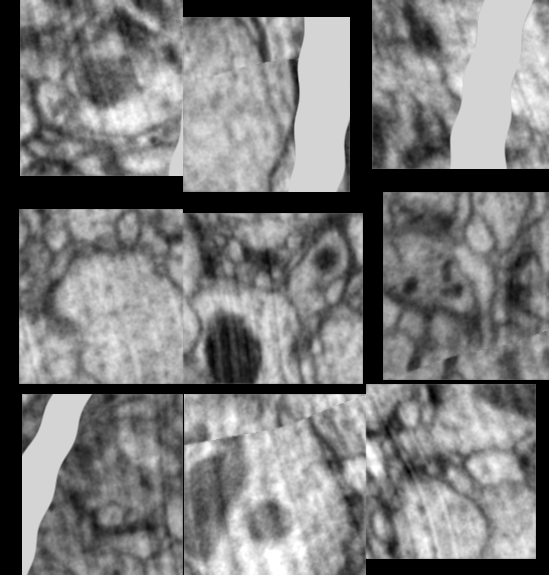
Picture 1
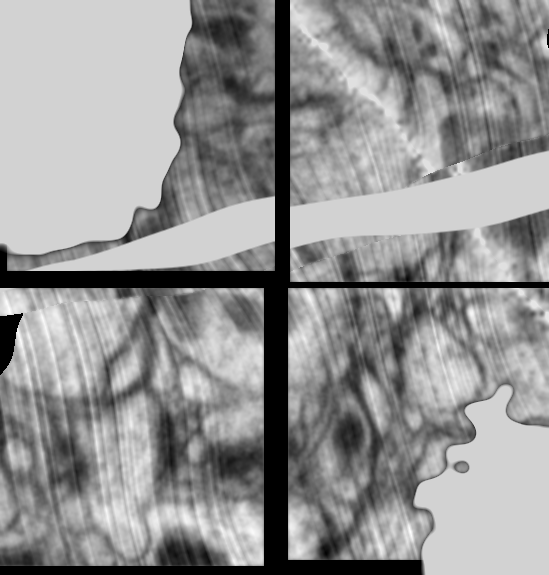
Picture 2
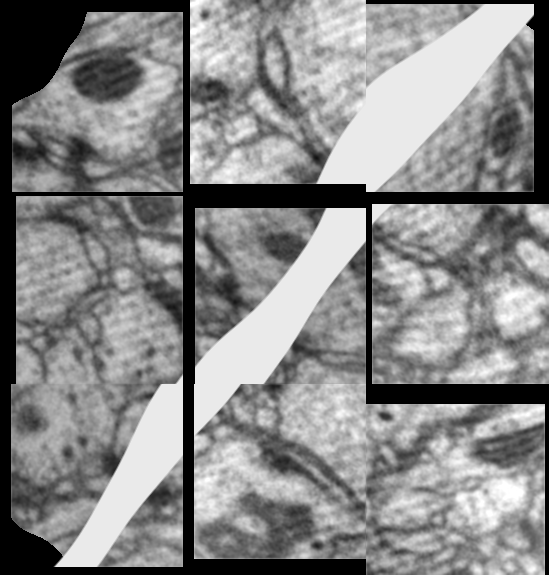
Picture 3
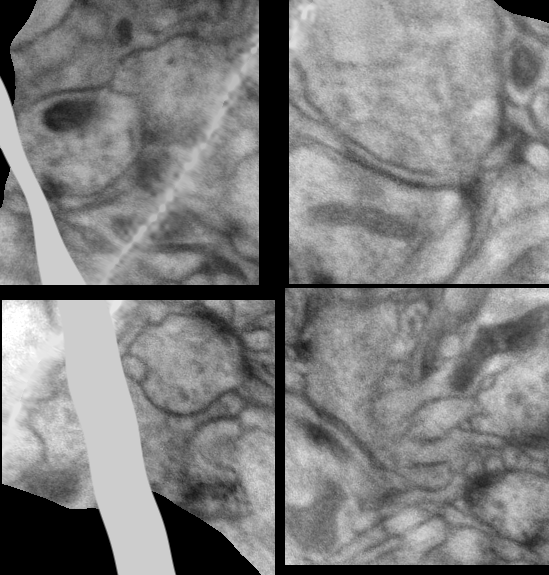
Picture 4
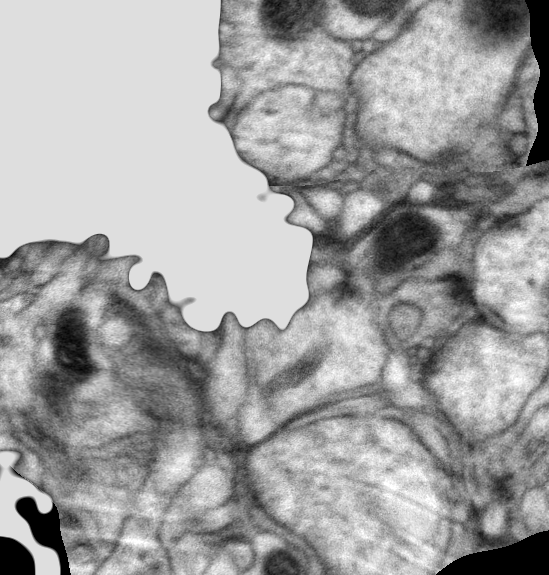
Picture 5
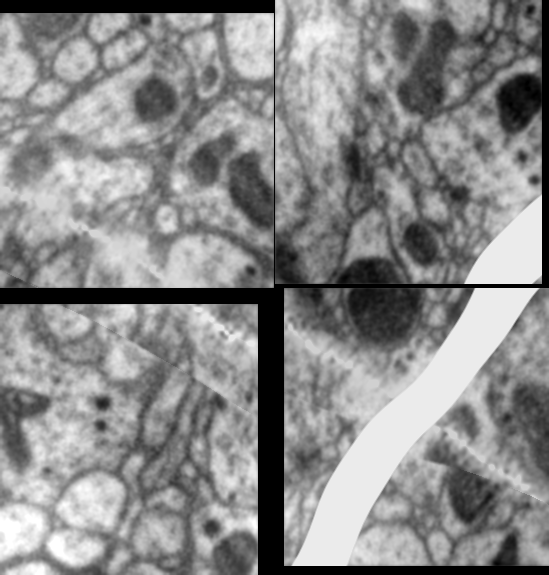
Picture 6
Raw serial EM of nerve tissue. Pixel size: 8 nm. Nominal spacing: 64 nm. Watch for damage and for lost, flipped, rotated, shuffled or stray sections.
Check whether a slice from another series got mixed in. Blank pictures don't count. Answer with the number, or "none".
6

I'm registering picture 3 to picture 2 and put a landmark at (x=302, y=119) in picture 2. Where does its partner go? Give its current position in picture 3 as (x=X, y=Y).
(x=406, y=441)

